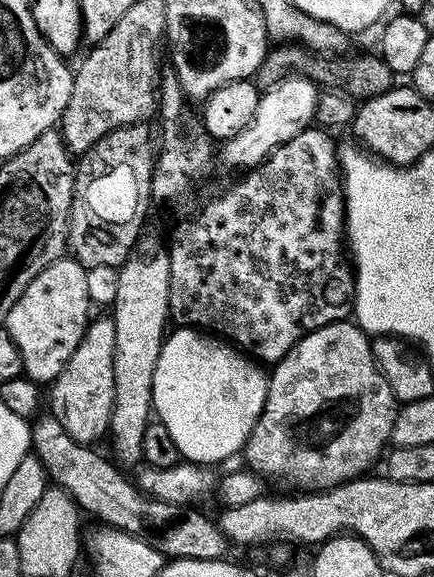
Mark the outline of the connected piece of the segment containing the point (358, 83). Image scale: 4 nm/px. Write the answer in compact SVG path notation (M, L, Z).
M272 46L269 47L266 58L260 69L256 71L255 83L260 86L271 86L282 82L291 76L301 76L303 80L319 86L324 90L345 92L357 102L363 102L374 98L378 94L384 94L386 90L394 87L394 74L390 66L381 60L379 55L360 56L357 60L344 60L348 58L336 58L332 68L328 68L327 59L313 54L300 46Z

